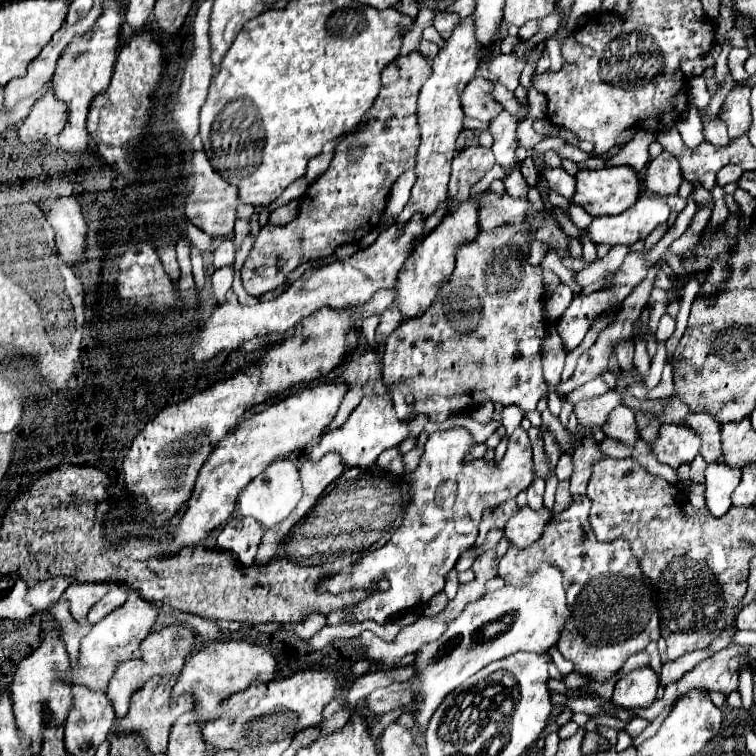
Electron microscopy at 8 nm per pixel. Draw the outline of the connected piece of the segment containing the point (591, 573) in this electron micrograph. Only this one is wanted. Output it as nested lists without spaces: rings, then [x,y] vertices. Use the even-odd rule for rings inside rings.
[[[574,495],[572,497],[572,503],[570,503],[570,507],[562,513],[558,513],[558,515],[552,516],[552,521],[548,523],[548,527],[546,527],[546,531],[544,531],[544,535],[534,543],[534,545],[530,545],[530,547],[526,547],[526,549],[518,549],[518,547],[510,547],[508,551],[506,551],[506,555],[500,559],[500,577],[506,581],[506,583],[512,583],[512,585],[520,585],[520,583],[524,583],[524,581],[528,581],[528,577],[538,569],[538,565],[542,565],[542,563],[550,563],[550,565],[556,565],[556,567],[560,567],[562,569],[562,575],[564,575],[564,587],[566,587],[566,591],[568,591],[568,609],[572,611],[570,613],[570,619],[566,621],[566,625],[564,625],[564,631],[562,631],[562,637],[560,637],[560,641],[558,641],[558,651],[568,659],[568,661],[572,661],[574,663],[574,669],[576,671],[582,671],[582,673],[590,673],[592,675],[592,679],[594,681],[606,681],[606,679],[610,679],[624,663],[626,663],[626,659],[630,657],[630,655],[634,655],[634,653],[640,653],[640,651],[644,651],[646,649],[646,645],[650,643],[650,641],[658,641],[658,637],[660,637],[660,619],[658,619],[658,609],[656,609],[656,597],[654,597],[654,587],[652,587],[652,583],[650,583],[650,579],[648,577],[644,577],[644,573],[642,573],[642,569],[640,569],[640,563],[638,563],[638,559],[634,557],[634,553],[632,553],[632,549],[630,549],[630,545],[628,545],[628,541],[624,541],[624,539],[616,539],[616,541],[608,541],[608,543],[600,543],[598,539],[596,539],[596,535],[594,535],[594,531],[592,531],[592,527],[590,527],[589,514],[591,509],[591,501],[586,497],[586,495]]]

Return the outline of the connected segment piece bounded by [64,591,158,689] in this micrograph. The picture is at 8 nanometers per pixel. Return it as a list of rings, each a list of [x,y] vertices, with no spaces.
[[[130,591],[126,603],[120,609],[112,611],[108,617],[92,625],[90,633],[80,643],[78,665],[72,665],[72,669],[64,673],[64,679],[74,681],[78,685],[86,685],[90,689],[106,689],[118,663],[140,657],[140,643],[152,631],[156,615],[158,615],[158,607],[144,601],[136,591]]]

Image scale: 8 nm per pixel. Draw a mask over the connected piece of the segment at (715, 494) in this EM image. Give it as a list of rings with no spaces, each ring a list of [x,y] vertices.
[[[710,463],[706,469],[706,505],[714,517],[722,517],[732,507],[732,491],[740,483],[740,469],[724,463]]]

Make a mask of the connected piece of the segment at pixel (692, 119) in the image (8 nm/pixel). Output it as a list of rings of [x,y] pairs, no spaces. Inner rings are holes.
[[[690,104],[675,123],[684,143],[695,149],[703,140],[703,126],[697,107]]]

